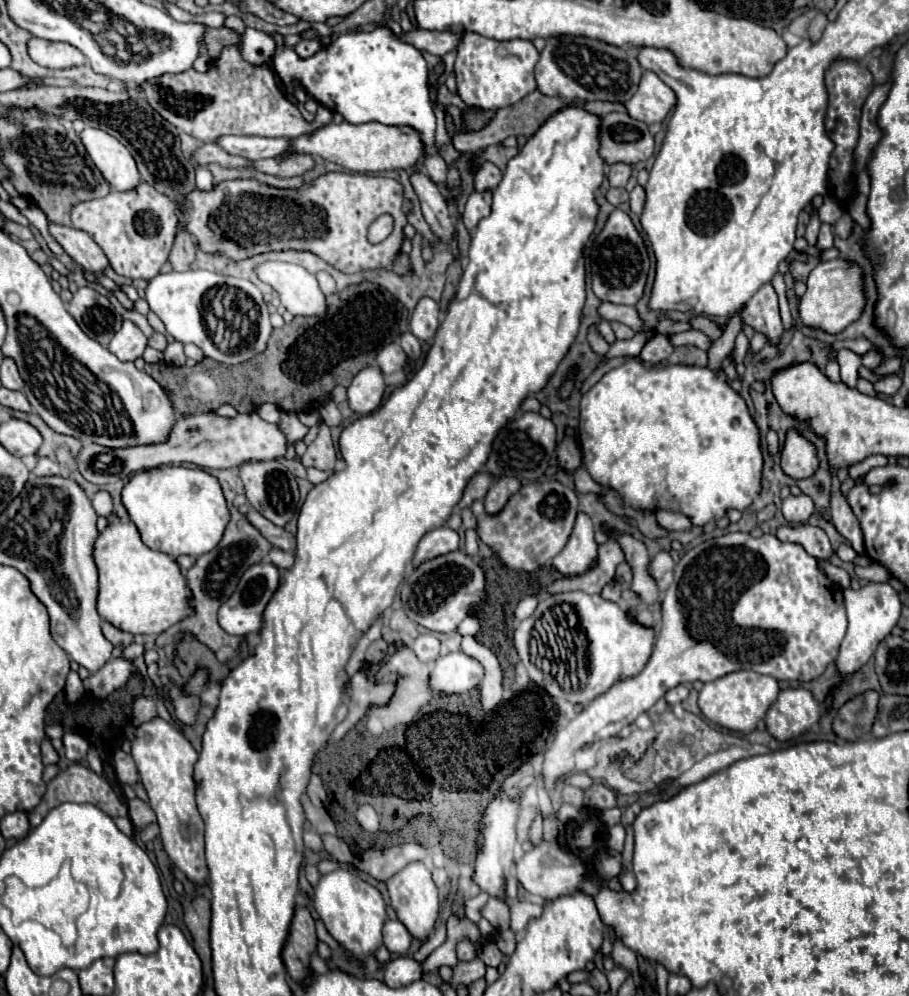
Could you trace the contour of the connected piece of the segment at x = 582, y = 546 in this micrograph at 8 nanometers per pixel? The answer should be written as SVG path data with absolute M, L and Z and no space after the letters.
M579 512L573 534L569 536L567 546L553 558L553 568L563 576L579 576L591 568L597 558L597 542L593 538L591 518Z

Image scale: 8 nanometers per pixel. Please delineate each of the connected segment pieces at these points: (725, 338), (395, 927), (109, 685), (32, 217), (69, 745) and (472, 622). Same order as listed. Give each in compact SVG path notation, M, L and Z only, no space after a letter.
M735 312L733 316L731 316L731 322L727 324L727 328L723 330L723 334L721 334L721 338L717 338L713 344L711 344L711 348L707 350L707 354L709 354L709 368L721 368L721 362L725 360L725 356L733 350L733 344L735 344L735 336L739 334L739 330L743 328L743 324L741 324L741 318L739 318L739 312Z
M387 920L383 926L383 944L391 954L405 954L411 944L411 934L399 920Z
M113 658L95 674L91 674L83 684L89 692L103 698L107 696L107 692L113 692L115 688L123 686L129 680L129 676L131 676L131 662L123 658Z
M23 208L23 210L19 210L19 212L21 212L35 228L39 228L45 238L49 236L49 234L47 234L47 216L45 216L43 210L39 210L39 208Z
M65 732L63 734L63 746L65 746L65 756L73 762L81 762L87 756L87 740L75 732Z
M467 616L467 618L459 624L457 630L459 630L461 636L467 636L467 634L469 634L469 636L475 636L475 634L479 632L479 620L477 620L475 616Z

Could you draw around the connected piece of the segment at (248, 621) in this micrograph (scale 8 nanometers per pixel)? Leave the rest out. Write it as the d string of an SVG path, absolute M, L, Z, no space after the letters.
M261 562L261 564L253 564L253 568L247 568L241 574L241 580L233 592L233 596L229 596L229 600L225 604L221 604L219 608L219 624L227 634L235 634L235 636L245 636L249 632L259 632L261 624L263 624L263 610L265 604L271 600L273 592L277 590L279 584L279 568L271 562Z

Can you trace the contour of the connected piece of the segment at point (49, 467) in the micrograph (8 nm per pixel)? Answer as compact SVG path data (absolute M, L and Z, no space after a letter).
M39 458L39 460L37 460L37 466L33 468L33 474L35 474L35 476L57 476L57 474L61 474L61 468L57 466L55 460Z

